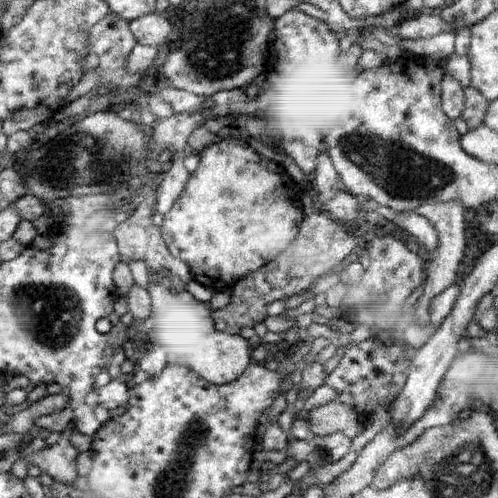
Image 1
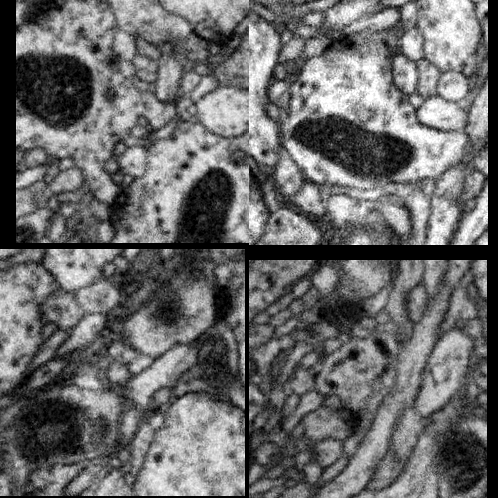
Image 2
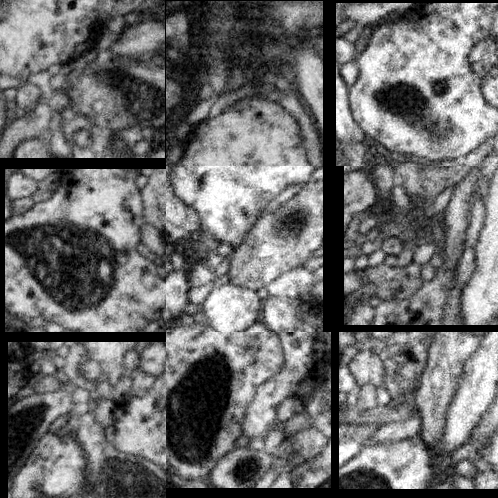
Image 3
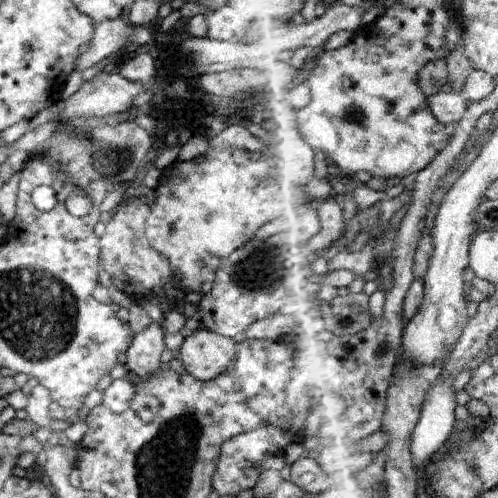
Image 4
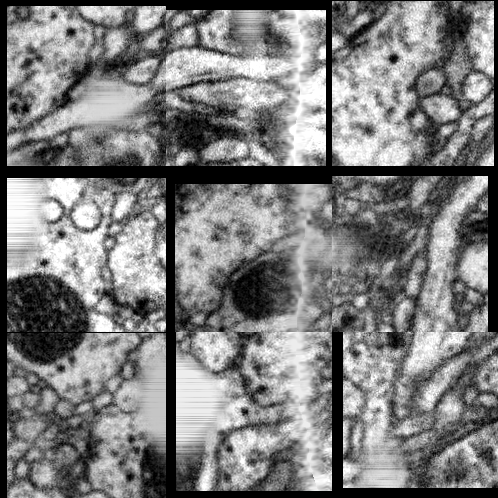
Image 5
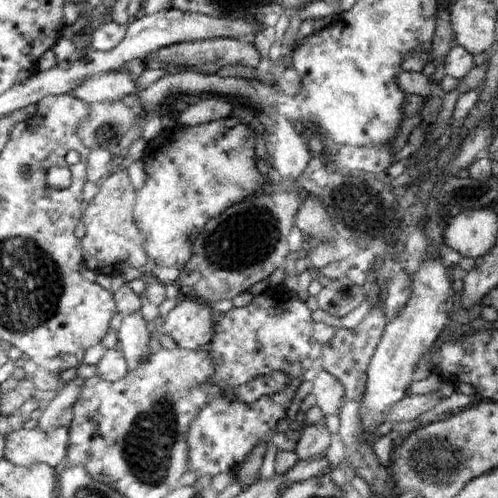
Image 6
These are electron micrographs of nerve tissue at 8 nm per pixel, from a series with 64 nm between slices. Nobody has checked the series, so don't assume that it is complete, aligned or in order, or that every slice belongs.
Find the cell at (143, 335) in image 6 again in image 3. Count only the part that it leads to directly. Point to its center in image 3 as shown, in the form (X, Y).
(173, 296)

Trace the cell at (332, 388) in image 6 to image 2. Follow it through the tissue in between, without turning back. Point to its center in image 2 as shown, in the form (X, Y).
(324, 424)

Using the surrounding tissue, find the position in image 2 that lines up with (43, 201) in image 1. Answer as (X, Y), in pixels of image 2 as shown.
(14, 478)

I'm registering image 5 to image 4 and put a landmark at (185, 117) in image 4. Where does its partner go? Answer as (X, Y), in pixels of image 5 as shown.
(177, 125)

